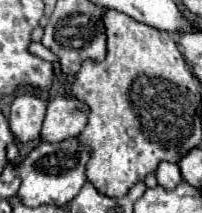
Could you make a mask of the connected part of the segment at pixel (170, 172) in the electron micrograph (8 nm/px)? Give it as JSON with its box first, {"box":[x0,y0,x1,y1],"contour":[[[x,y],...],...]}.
{"box":[156,162,182,188],"contour":[[[160,162],[156,170],[156,178],[158,178],[158,184],[162,184],[164,188],[174,188],[174,184],[182,180],[182,172],[174,162]]]}

